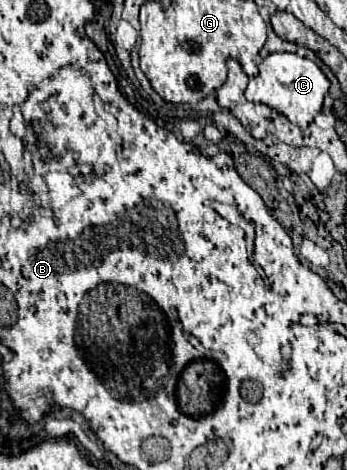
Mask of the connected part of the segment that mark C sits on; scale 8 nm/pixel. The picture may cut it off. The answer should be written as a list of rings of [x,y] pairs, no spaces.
[[[271,53],[259,63],[259,75],[249,79],[245,97],[253,103],[263,103],[275,109],[277,113],[285,115],[291,123],[305,129],[321,111],[329,85],[329,79],[313,61],[299,57],[297,53]]]

